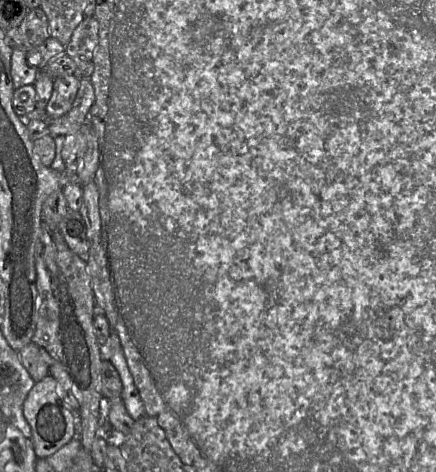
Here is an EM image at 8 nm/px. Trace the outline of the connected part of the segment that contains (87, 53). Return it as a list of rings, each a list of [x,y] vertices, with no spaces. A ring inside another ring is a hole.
[[[85,17],[74,30],[66,54],[75,62],[77,68],[93,62],[99,42],[99,22],[96,17]]]

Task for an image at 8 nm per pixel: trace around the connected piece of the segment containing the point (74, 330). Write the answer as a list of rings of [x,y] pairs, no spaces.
[[[60,230],[51,231],[56,252],[56,272],[51,275],[53,294],[59,305],[61,363],[80,394],[80,409],[77,413],[77,432],[82,447],[91,452],[98,427],[104,414],[104,398],[99,392],[99,374],[103,362],[94,325],[95,298],[85,258],[74,254],[67,246]]]

